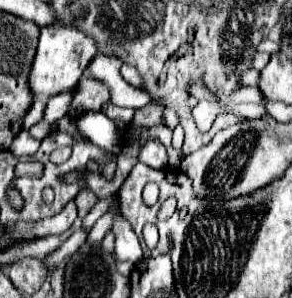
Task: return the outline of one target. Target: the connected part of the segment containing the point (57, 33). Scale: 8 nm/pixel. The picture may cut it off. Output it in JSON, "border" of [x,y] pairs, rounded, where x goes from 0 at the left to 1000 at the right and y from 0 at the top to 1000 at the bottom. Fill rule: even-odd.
{"border":[[[178,84],[178,91],[144,91],[137,104],[137,138],[130,138],[130,171],[116,191],[116,218],[103,238],[103,299],[116,319],[199,319],[212,305],[240,305],[267,285],[281,245],[308,218],[308,205],[329,191],[336,158],[322,131],[308,131],[295,111],[267,104],[260,91],[240,84]]]}

